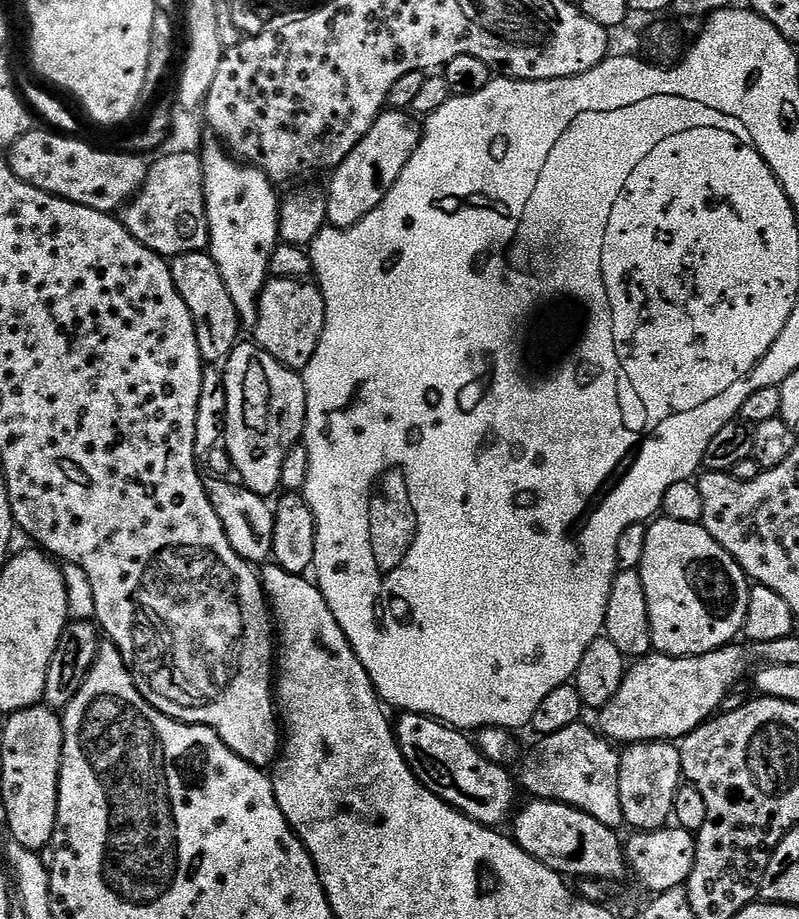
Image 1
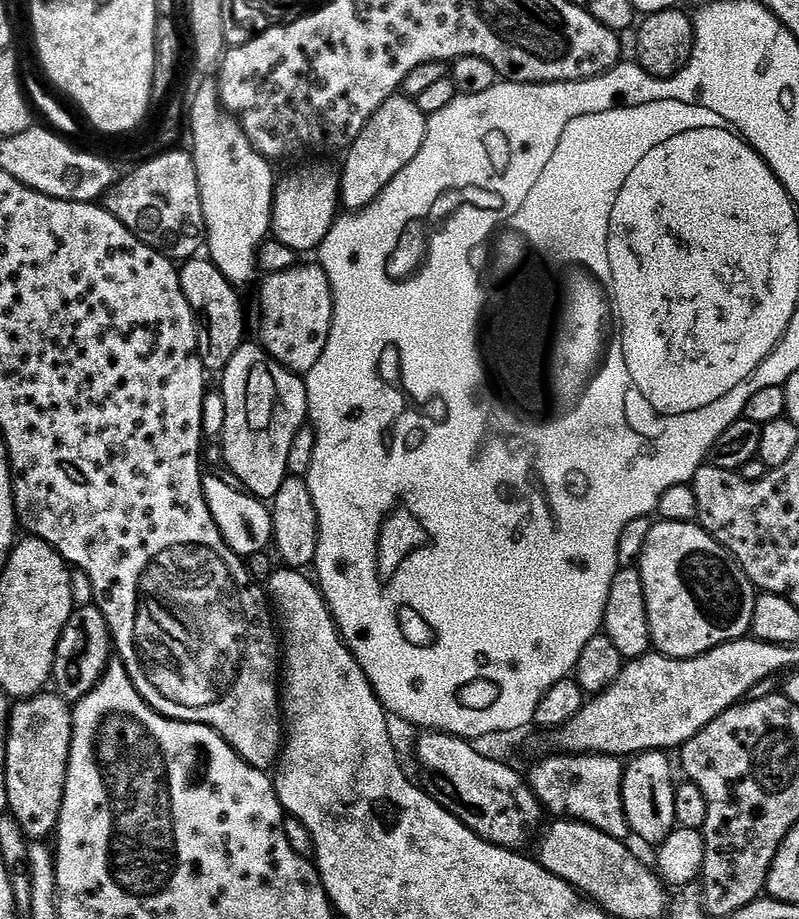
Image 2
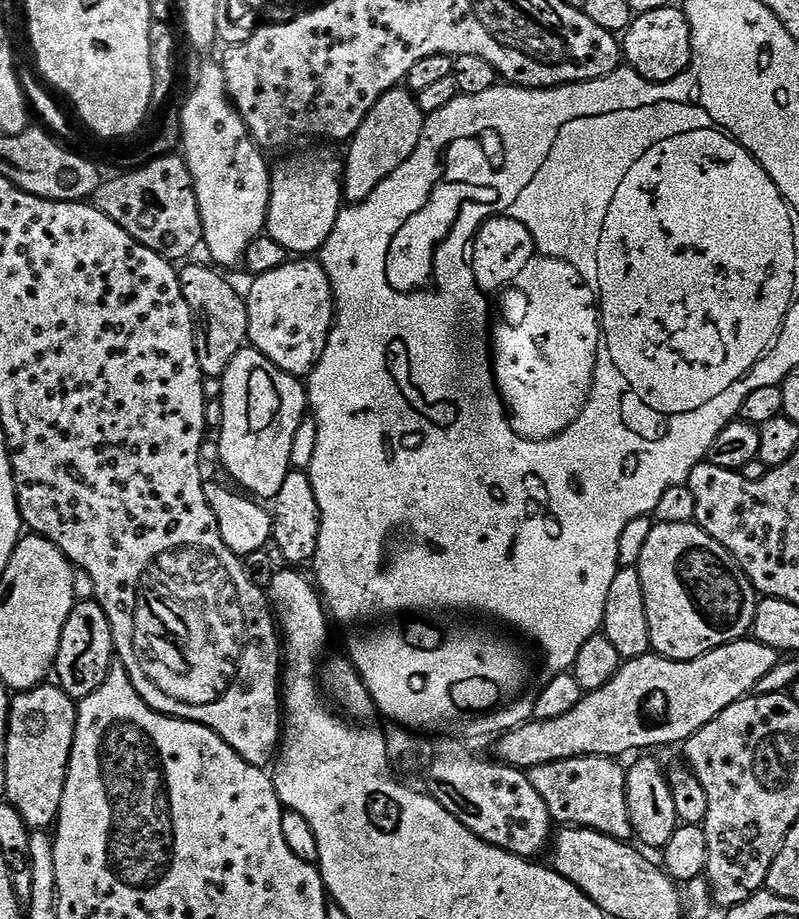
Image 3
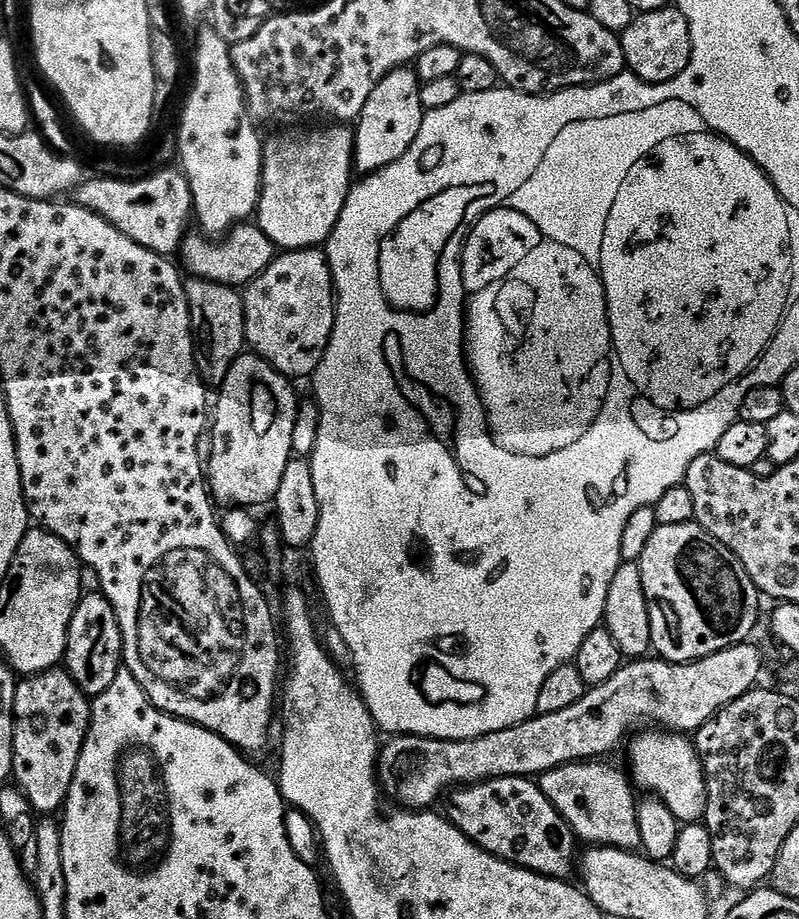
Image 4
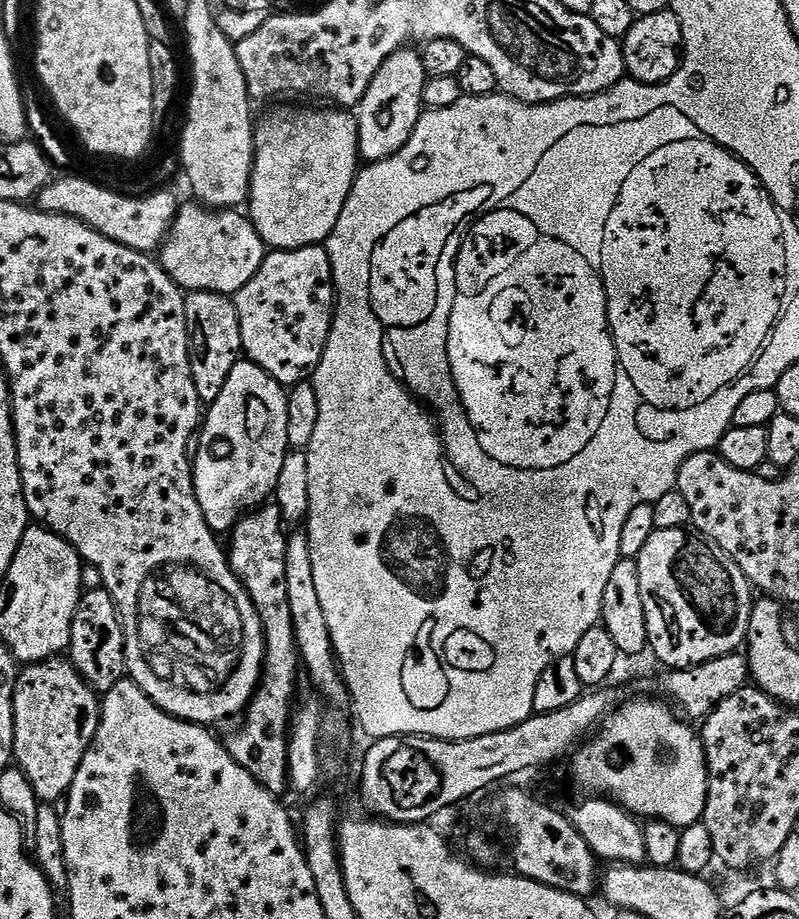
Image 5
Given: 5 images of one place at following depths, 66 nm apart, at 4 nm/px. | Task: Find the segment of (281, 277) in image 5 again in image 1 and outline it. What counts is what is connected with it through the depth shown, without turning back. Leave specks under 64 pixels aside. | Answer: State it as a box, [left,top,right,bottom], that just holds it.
[254,278,325,370]

